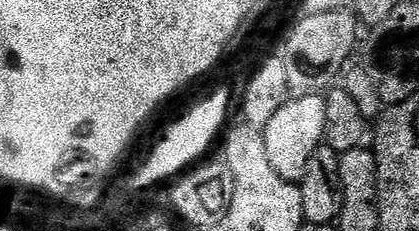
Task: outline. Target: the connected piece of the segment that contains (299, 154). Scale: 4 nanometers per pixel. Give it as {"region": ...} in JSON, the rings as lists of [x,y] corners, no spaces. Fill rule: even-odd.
{"region":[[[300,93],[289,98],[288,102],[282,105],[282,109],[278,109],[278,113],[274,113],[274,117],[270,117],[270,121],[263,124],[262,127],[264,140],[266,141],[266,157],[270,157],[270,165],[274,165],[274,173],[278,173],[278,177],[282,177],[286,181],[299,184],[308,171],[310,161],[319,152],[316,150],[319,149],[320,143],[322,147],[325,142],[327,126],[328,104],[323,94]]]}

